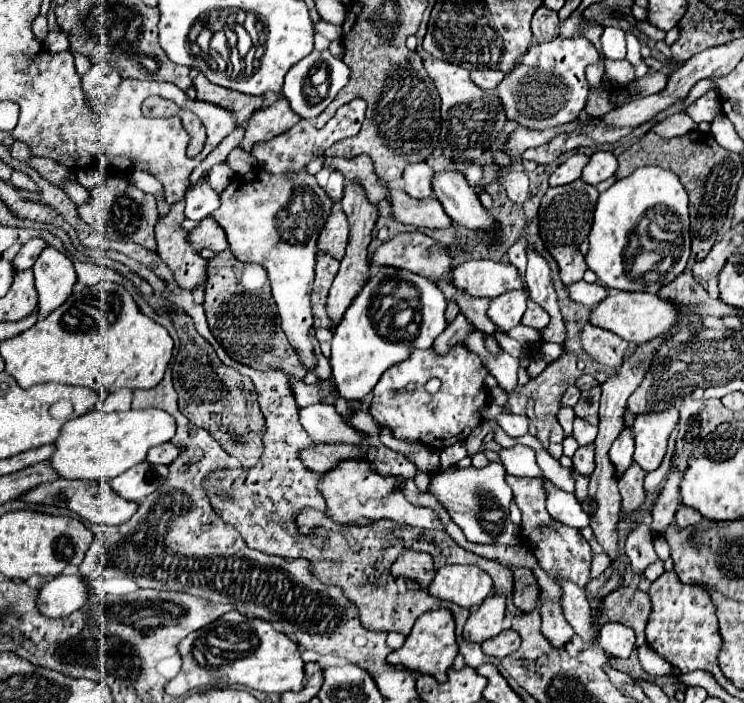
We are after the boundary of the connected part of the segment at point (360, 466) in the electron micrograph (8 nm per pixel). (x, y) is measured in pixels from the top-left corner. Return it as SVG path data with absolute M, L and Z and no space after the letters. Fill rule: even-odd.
M351 460L331 470L331 474L325 474L321 478L319 490L323 492L327 500L327 514L335 518L337 522L357 522L359 518L367 518L367 520L389 518L389 520L409 524L409 526L419 526L419 528L443 528L443 524L439 522L433 510L409 504L403 492L395 492L395 486L397 486L397 478L383 476L371 470L367 462Z

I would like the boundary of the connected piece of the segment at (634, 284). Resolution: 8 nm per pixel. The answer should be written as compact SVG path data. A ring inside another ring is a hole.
M643 166L601 192L595 208L593 228L589 232L589 252L585 260L587 266L599 276L603 286L617 290L657 292L667 282L675 280L683 268L687 268L689 254L691 236L687 192L679 182L679 176L675 176L671 170L659 166ZM649 210L653 210L659 226L669 232L669 240L661 242L661 248L657 244L655 250L643 248L635 230L639 220Z

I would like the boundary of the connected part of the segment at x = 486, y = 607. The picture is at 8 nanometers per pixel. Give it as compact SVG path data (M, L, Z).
M489 594L483 604L473 608L463 636L473 640L473 642L483 642L487 638L497 636L503 630L503 618L505 618L505 608L507 608L507 598L503 594Z

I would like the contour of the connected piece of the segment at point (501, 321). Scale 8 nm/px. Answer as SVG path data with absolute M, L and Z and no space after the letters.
M515 290L501 294L499 298L491 300L491 306L487 310L487 316L499 326L499 330L511 330L513 326L521 324L521 318L527 310L529 292L527 290Z

